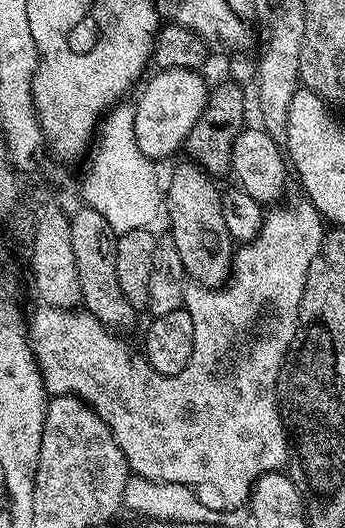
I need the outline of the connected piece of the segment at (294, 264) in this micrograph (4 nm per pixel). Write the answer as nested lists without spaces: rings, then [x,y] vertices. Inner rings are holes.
[[[301,199],[302,201],[290,201],[287,200],[285,203],[279,204],[277,207],[271,208],[274,209],[265,214],[263,219],[262,226],[259,229],[259,233],[256,236],[245,243],[239,244],[237,246],[234,260],[230,266],[230,275],[225,285],[220,285],[217,287],[211,287],[209,285],[196,285],[193,283],[187,284],[185,286],[185,293],[183,295],[183,306],[188,311],[188,315],[192,315],[192,327],[194,328],[194,338],[192,339],[192,359],[188,359],[188,367],[184,367],[184,371],[180,371],[180,375],[172,375],[171,377],[165,377],[164,375],[160,375],[152,368],[152,366],[146,362],[145,356],[138,355],[138,357],[134,357],[134,353],[130,350],[130,345],[126,341],[121,341],[119,334],[117,332],[111,331],[107,326],[102,325],[100,323],[100,319],[96,319],[96,315],[92,315],[91,313],[87,313],[83,311],[81,308],[77,309],[57,309],[56,307],[52,307],[51,305],[43,305],[39,304],[37,306],[38,310],[35,311],[34,314],[29,314],[28,317],[28,336],[30,338],[30,350],[34,353],[34,362],[38,365],[38,370],[40,371],[40,375],[42,376],[42,382],[44,383],[44,387],[46,388],[47,394],[50,395],[66,395],[70,394],[75,397],[79,397],[81,401],[85,401],[86,404],[90,405],[96,411],[96,415],[100,415],[100,419],[102,422],[106,424],[108,428],[112,431],[112,435],[116,439],[116,443],[120,447],[120,451],[124,451],[124,455],[126,456],[126,462],[130,464],[130,471],[134,477],[142,477],[145,481],[168,481],[170,483],[180,483],[181,485],[189,485],[191,487],[199,487],[198,485],[207,485],[210,489],[215,489],[216,492],[222,496],[221,504],[225,506],[227,510],[234,511],[234,508],[237,505],[245,506],[250,499],[250,492],[254,489],[254,484],[256,483],[256,479],[260,479],[260,475],[264,475],[265,473],[272,473],[278,470],[281,470],[283,466],[287,464],[288,461],[288,434],[282,423],[282,413],[278,409],[278,376],[280,375],[280,371],[282,370],[282,365],[286,362],[286,353],[290,349],[290,344],[292,343],[292,339],[294,338],[294,332],[296,331],[296,327],[298,326],[298,312],[300,311],[300,299],[304,295],[304,283],[308,279],[308,267],[312,267],[312,259],[316,259],[316,255],[318,254],[318,249],[322,246],[322,239],[324,236],[324,228],[322,229],[322,225],[324,226],[324,218],[321,213],[318,212],[317,209],[314,208],[312,202],[309,199]]]

